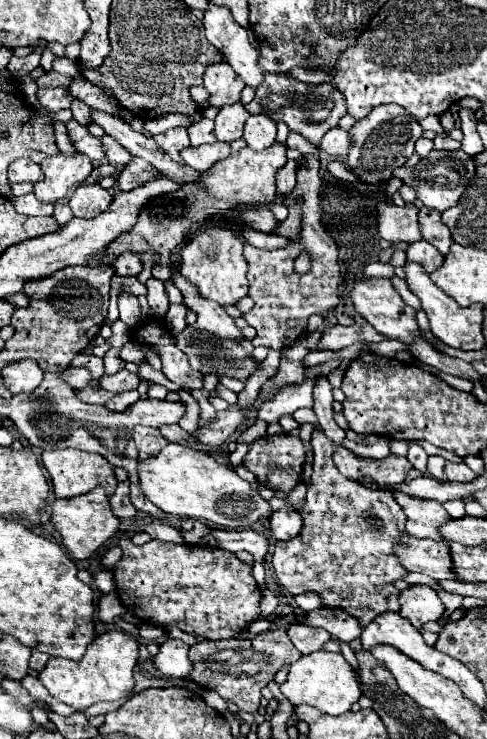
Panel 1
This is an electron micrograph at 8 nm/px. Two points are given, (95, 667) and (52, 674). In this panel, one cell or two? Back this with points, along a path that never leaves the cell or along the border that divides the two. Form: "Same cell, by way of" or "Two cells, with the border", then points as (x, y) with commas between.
Same cell, by way of (76, 687)

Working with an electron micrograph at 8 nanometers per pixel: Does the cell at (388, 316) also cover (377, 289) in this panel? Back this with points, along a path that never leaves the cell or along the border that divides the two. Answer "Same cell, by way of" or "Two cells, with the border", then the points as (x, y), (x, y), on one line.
Same cell, by way of (376, 301)

